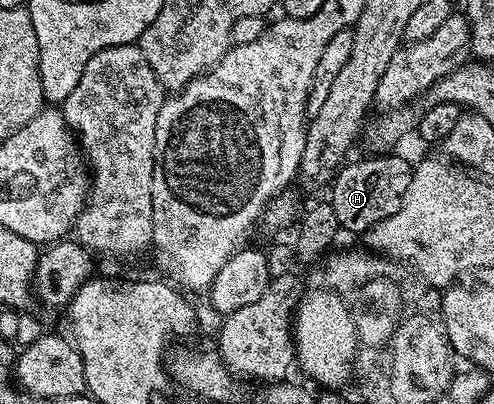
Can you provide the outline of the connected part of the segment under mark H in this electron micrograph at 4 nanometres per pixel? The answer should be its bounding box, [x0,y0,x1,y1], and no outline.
[331,152,414,236]

